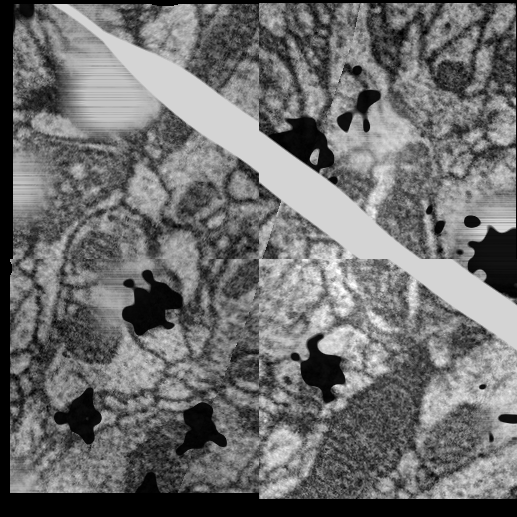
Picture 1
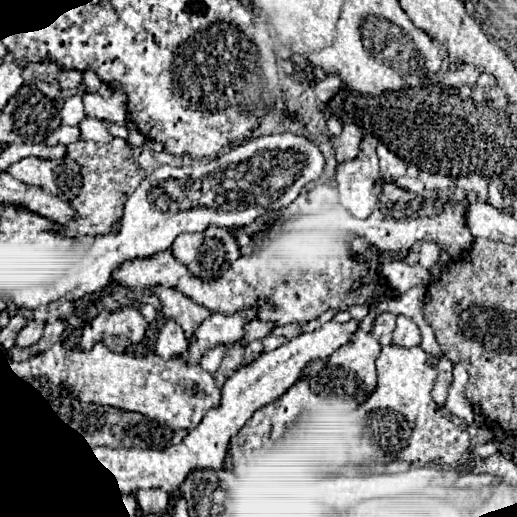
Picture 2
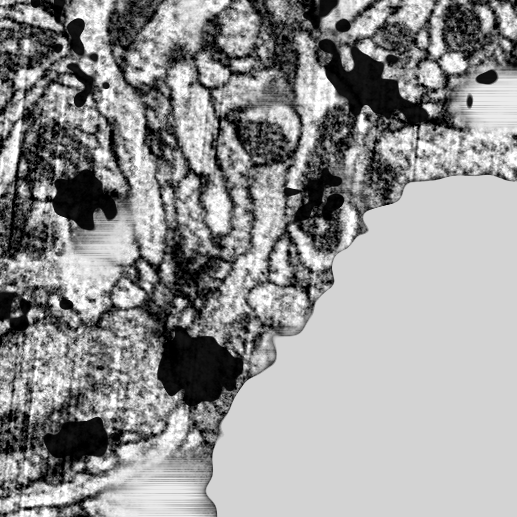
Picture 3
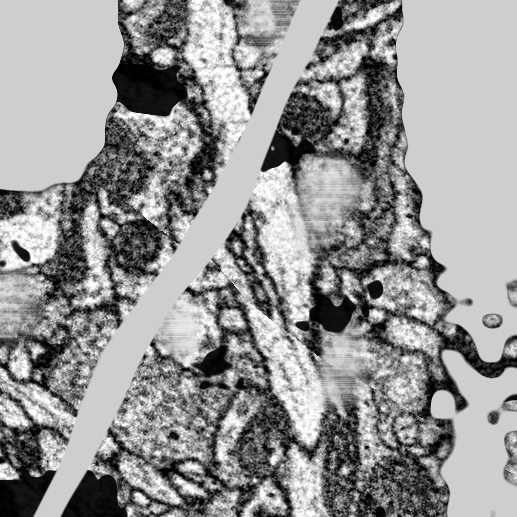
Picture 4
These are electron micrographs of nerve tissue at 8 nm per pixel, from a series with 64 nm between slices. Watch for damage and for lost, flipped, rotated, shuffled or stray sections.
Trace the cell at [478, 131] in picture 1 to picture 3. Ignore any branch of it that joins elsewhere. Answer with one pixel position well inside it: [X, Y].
[430, 74]

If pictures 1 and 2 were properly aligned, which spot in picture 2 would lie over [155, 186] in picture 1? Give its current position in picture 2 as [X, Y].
[202, 433]

